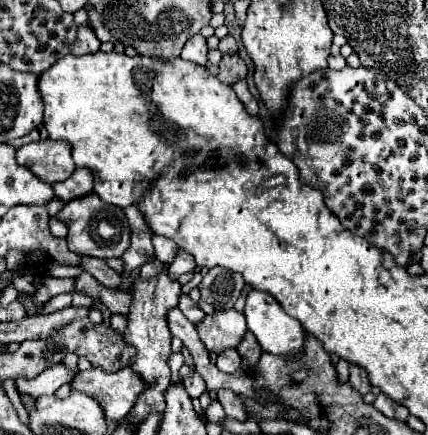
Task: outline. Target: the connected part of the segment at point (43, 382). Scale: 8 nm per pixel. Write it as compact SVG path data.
M55 364L47 370L43 370L41 374L37 374L31 380L17 380L17 390L23 394L29 394L33 398L39 396L51 396L57 388L61 388L63 384L69 384L69 380L73 378L75 370L69 370L65 364Z

